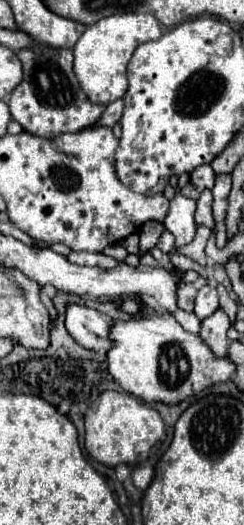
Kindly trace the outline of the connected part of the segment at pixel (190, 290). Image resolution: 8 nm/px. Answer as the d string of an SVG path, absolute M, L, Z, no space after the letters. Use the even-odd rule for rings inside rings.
M181 284L179 292L177 292L177 304L181 310L185 312L193 312L193 300L195 300L195 286L193 284Z

